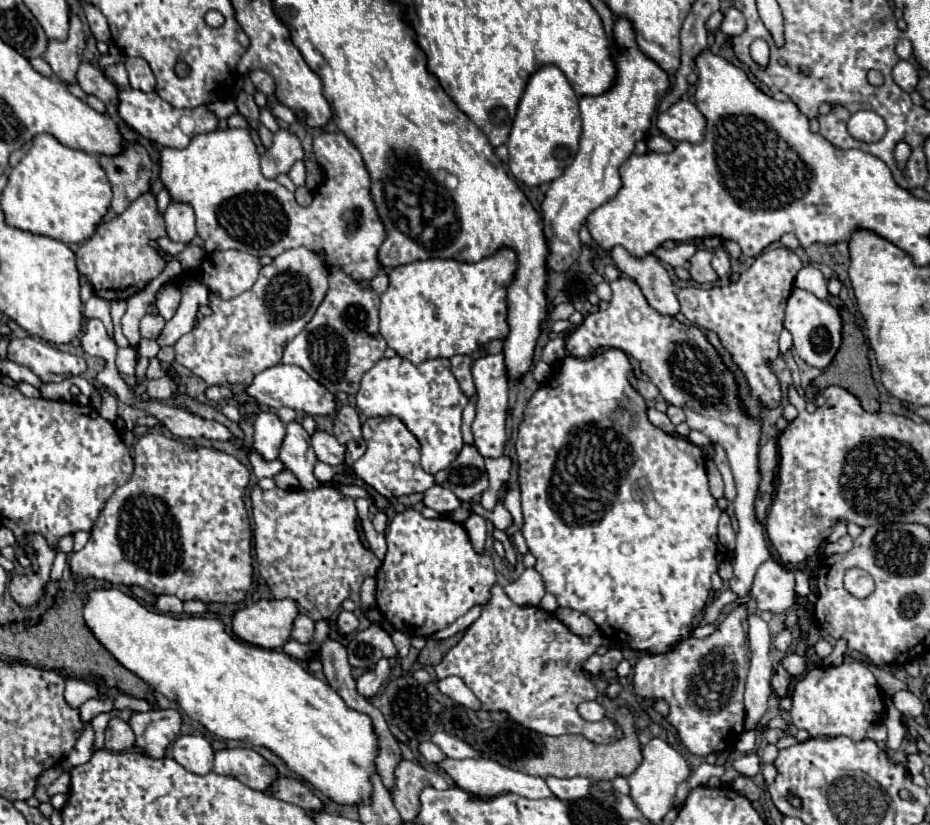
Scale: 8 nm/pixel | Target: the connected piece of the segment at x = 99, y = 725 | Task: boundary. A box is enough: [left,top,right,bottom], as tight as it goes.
[91,709,119,749]

